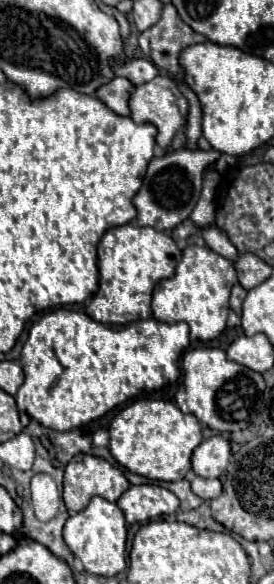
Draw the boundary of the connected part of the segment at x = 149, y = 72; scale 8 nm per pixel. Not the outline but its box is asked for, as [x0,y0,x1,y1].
[113,60,159,84]

